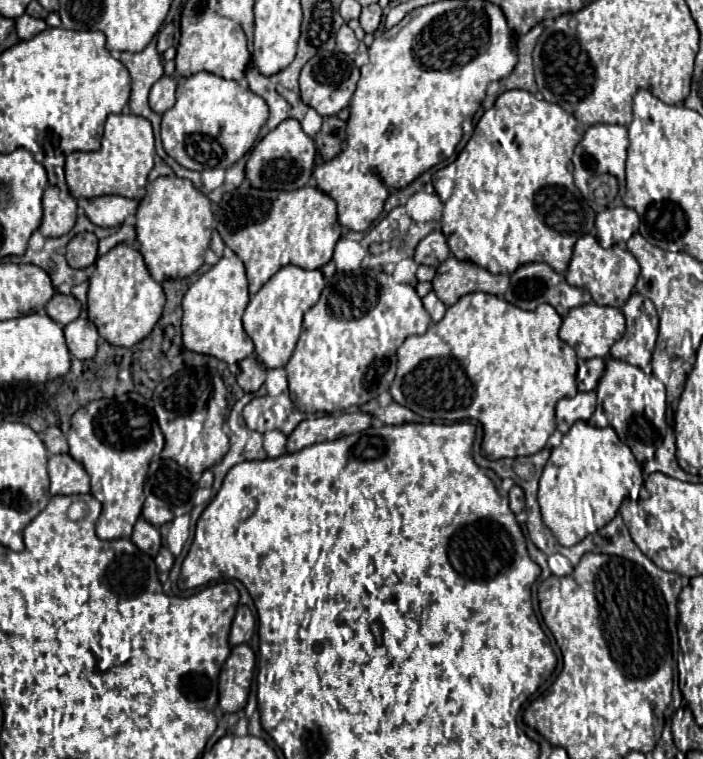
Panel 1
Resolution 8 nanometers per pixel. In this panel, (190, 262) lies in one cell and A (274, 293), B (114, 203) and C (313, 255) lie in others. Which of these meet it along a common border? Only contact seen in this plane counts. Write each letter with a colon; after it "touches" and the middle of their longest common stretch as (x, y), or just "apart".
A: apart
B: touches (137, 208)
C: touches (214, 216)

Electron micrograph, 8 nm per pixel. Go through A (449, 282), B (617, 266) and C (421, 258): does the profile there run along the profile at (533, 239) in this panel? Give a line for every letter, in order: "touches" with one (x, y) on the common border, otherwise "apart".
A: touches (479, 266)
B: touches (573, 247)
C: touches (445, 240)

